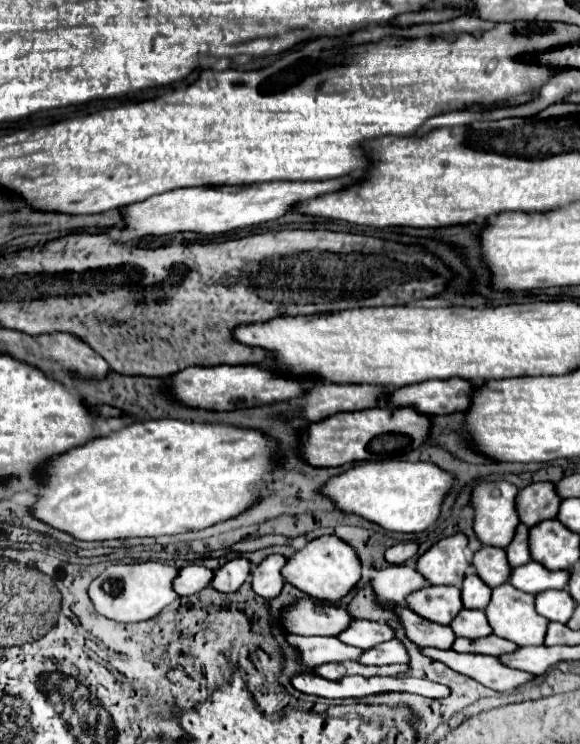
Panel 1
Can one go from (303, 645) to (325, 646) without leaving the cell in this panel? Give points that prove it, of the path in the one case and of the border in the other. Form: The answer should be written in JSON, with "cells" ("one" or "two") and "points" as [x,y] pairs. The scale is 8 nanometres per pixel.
{"cells":"one","points":[[307,645]]}

